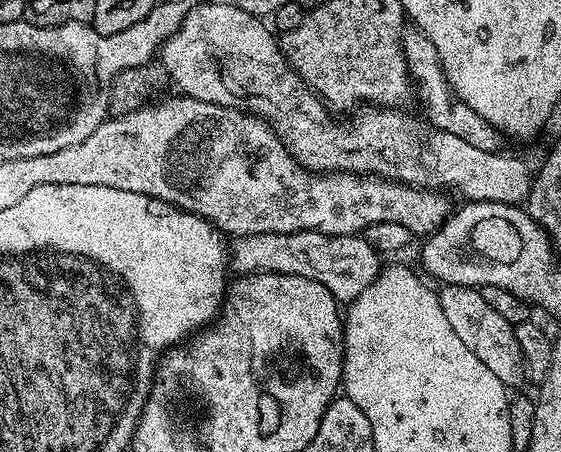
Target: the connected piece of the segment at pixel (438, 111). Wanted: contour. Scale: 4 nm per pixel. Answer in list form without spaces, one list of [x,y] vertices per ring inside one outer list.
[[[411,29],[402,35],[402,46],[404,56],[408,62],[409,74],[415,85],[415,90],[419,92],[422,102],[426,105],[428,125],[435,127],[439,131],[450,132],[453,136],[458,136],[461,140],[466,140],[472,147],[483,148],[486,152],[498,152],[502,149],[503,135],[496,130],[479,112],[472,111],[467,104],[463,104],[452,93],[449,84],[442,70],[435,44],[430,38],[418,29]]]

